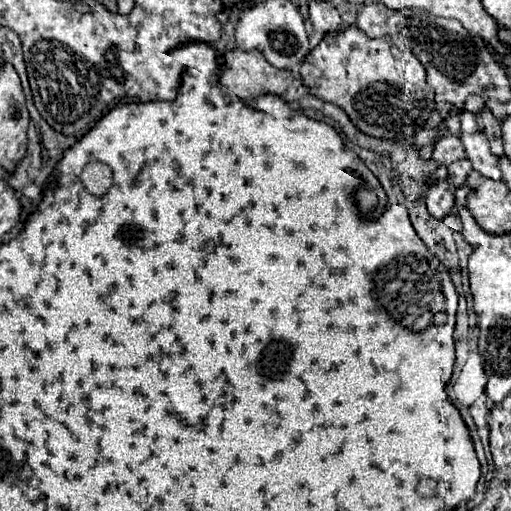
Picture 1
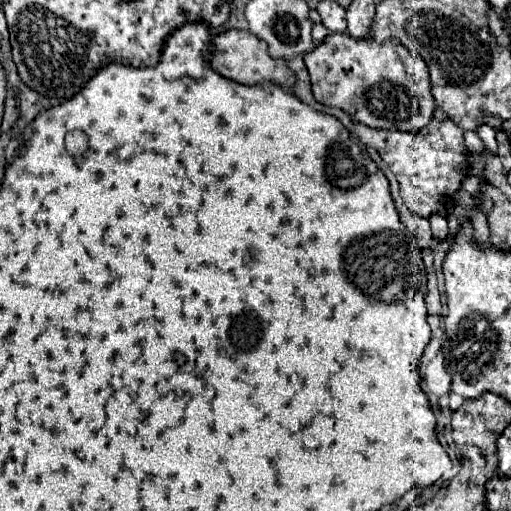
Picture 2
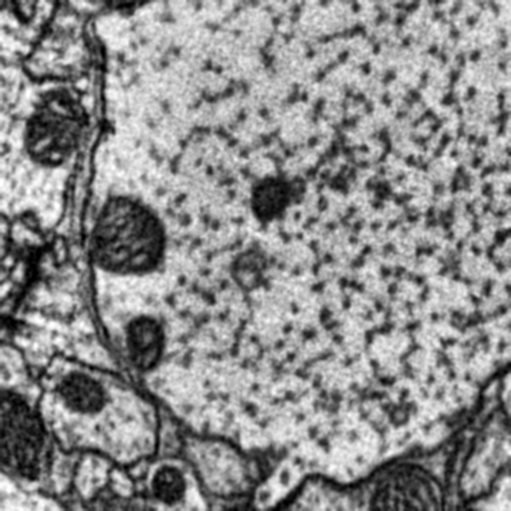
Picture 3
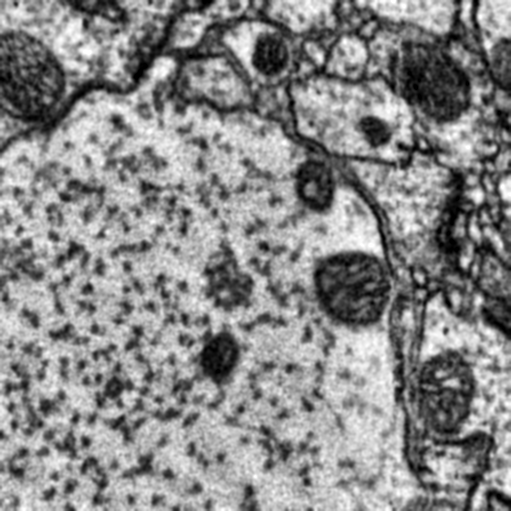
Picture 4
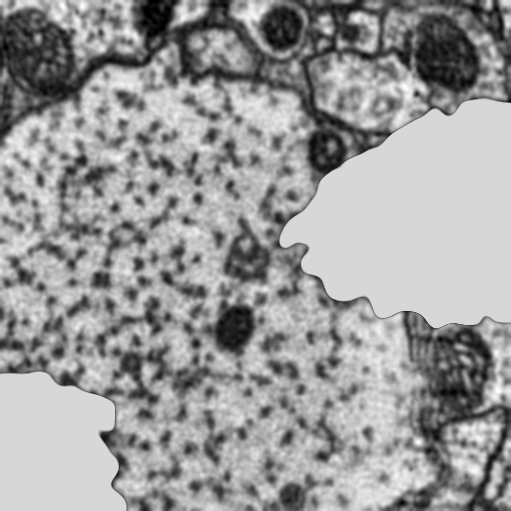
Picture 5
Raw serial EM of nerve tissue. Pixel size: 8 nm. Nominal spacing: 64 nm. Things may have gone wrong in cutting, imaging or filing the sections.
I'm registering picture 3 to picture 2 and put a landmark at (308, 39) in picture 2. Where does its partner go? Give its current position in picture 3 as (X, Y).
(148, 469)

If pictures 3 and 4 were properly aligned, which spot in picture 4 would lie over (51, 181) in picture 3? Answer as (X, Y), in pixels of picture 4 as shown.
(442, 333)

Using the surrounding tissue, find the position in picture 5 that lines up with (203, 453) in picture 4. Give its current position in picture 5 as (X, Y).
(223, 426)

